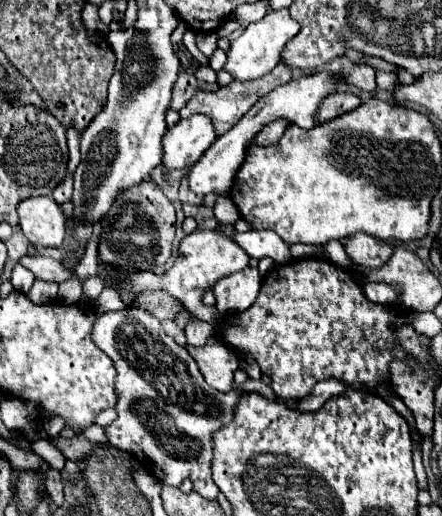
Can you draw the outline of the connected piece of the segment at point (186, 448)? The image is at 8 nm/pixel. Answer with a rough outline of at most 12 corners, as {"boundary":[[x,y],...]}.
{"boundary":[[144,309],[96,315],[116,367],[112,445],[216,499],[216,391]]}

